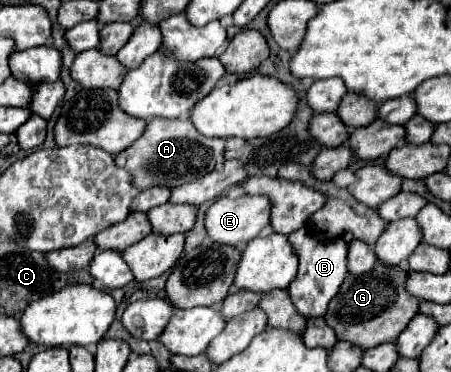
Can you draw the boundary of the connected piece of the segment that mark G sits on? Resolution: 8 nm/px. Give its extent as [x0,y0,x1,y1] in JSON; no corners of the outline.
[325,262,421,350]

